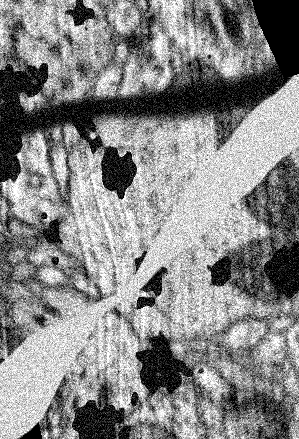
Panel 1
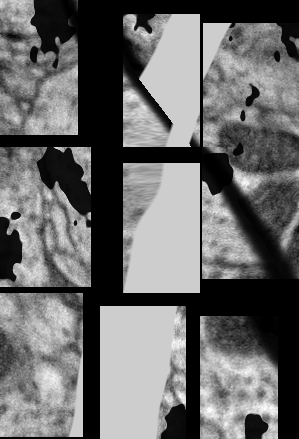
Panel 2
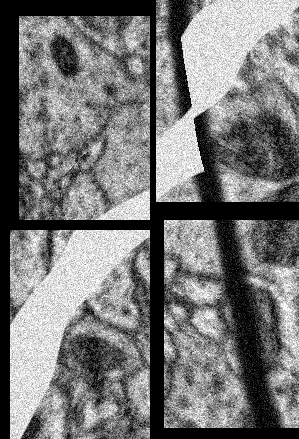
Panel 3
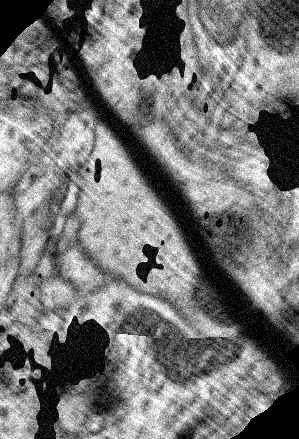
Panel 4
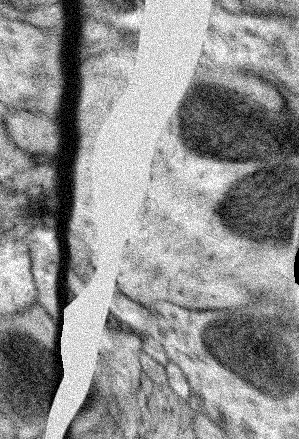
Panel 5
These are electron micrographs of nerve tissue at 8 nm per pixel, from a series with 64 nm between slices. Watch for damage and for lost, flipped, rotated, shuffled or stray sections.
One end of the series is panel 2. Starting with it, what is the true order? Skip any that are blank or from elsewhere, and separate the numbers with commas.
2, 5, 1, 3, 4

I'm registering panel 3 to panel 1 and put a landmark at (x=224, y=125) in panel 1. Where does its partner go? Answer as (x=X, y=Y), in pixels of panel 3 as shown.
(x=263, y=232)

